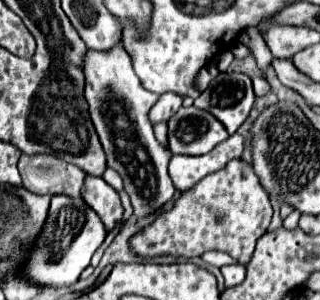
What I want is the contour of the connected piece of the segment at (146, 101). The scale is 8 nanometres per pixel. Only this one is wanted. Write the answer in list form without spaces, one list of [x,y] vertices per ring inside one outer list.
[[[118,43],[118,47],[110,47],[110,51],[88,49],[82,69],[86,75],[84,97],[88,101],[90,119],[108,157],[108,167],[116,169],[124,179],[124,189],[132,199],[136,217],[158,211],[174,195],[174,185],[166,169],[170,151],[156,141],[152,125],[148,121],[148,111],[160,95],[154,95],[142,87],[140,79],[134,75],[130,57],[124,51],[122,43]]]

